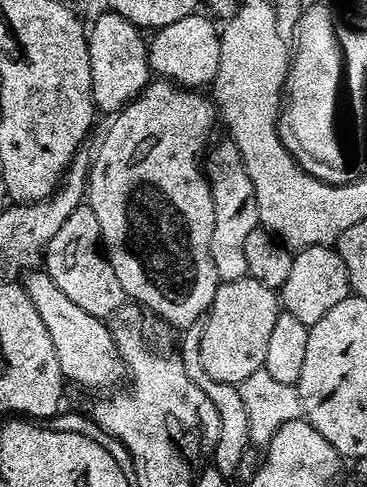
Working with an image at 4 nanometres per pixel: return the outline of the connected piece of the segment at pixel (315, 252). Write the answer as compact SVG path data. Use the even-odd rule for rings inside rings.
M332 245L299 248L292 256L290 274L278 289L278 298L283 310L289 311L298 321L313 327L338 301L342 301L350 294L348 270L342 261L339 250Z

